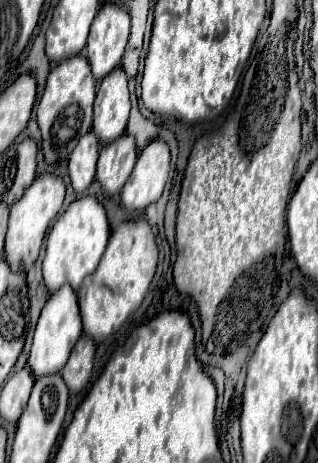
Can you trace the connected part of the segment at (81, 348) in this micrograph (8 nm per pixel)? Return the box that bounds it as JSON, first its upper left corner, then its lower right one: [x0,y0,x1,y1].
[61,334,95,394]

